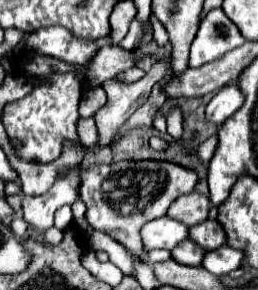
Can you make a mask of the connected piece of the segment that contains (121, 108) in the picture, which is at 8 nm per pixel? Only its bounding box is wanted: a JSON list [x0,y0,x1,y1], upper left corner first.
[88,60,170,152]

